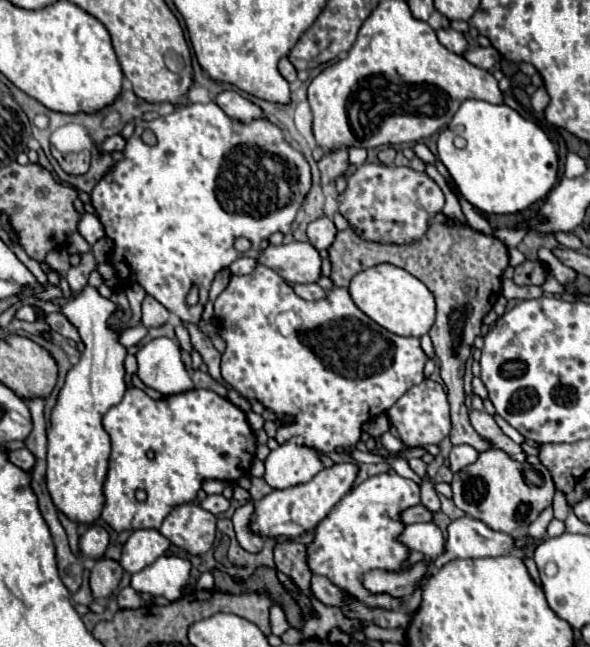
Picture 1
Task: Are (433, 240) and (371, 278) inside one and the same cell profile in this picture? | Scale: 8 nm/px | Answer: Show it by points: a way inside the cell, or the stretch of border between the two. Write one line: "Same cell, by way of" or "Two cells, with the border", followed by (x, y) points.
Two cells, with the border (348, 288), (350, 281), (360, 271), (375, 267), (381, 262), (388, 262), (396, 267), (405, 269), (414, 277), (420, 279), (429, 290)

